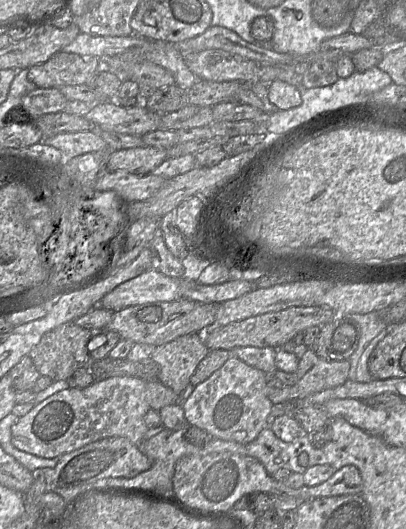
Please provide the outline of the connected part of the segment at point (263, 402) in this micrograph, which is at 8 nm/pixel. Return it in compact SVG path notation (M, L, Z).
M231 356L208 379L194 387L192 394L181 405L189 424L213 437L249 443L273 417L273 403L266 396L268 374Z

